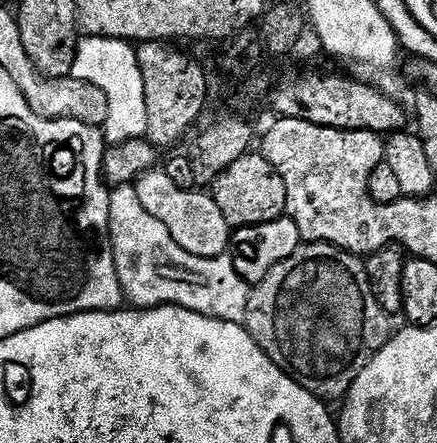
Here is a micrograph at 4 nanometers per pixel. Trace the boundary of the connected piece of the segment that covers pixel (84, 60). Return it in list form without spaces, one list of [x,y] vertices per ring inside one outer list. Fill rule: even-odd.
[[[82,36],[77,42],[71,77],[84,84],[93,84],[107,95],[110,115],[103,126],[106,142],[120,143],[126,139],[141,139],[148,134],[143,75],[137,62],[136,48],[130,42],[118,41],[116,37]]]

